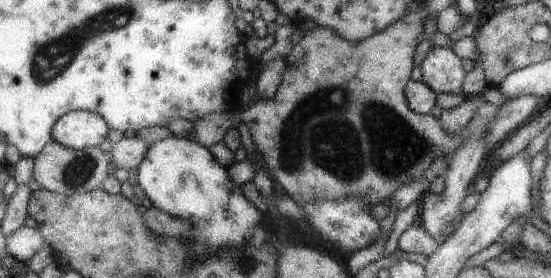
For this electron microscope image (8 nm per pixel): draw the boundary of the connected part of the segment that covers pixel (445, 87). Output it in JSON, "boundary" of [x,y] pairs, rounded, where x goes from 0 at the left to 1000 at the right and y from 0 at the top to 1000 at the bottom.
{"boundary":[[[788,162],[762,237],[768,295],[791,338],[844,338],[838,309],[846,259],[838,212],[817,173]]]}

